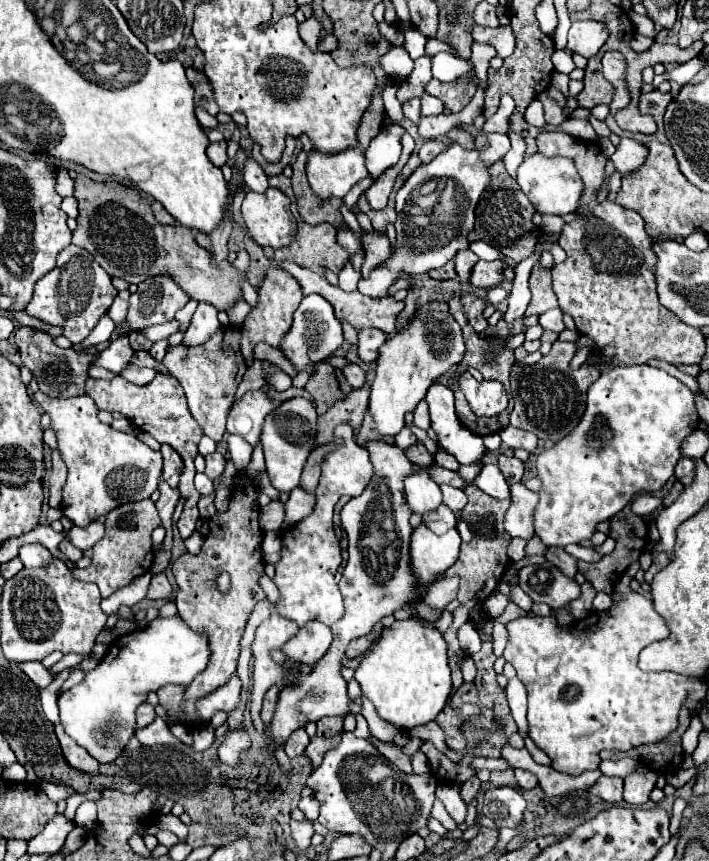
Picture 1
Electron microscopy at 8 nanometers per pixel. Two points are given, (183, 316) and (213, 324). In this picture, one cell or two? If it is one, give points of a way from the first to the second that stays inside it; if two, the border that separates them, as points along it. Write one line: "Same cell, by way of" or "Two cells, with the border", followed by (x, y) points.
Two cells, with the border (184, 333), (190, 327), (194, 312), (196, 311), (196, 308), (198, 307), (199, 303)

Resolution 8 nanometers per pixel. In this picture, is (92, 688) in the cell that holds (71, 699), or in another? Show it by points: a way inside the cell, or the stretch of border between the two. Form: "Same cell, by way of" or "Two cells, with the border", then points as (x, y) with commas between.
Same cell, by way of (81, 699)

